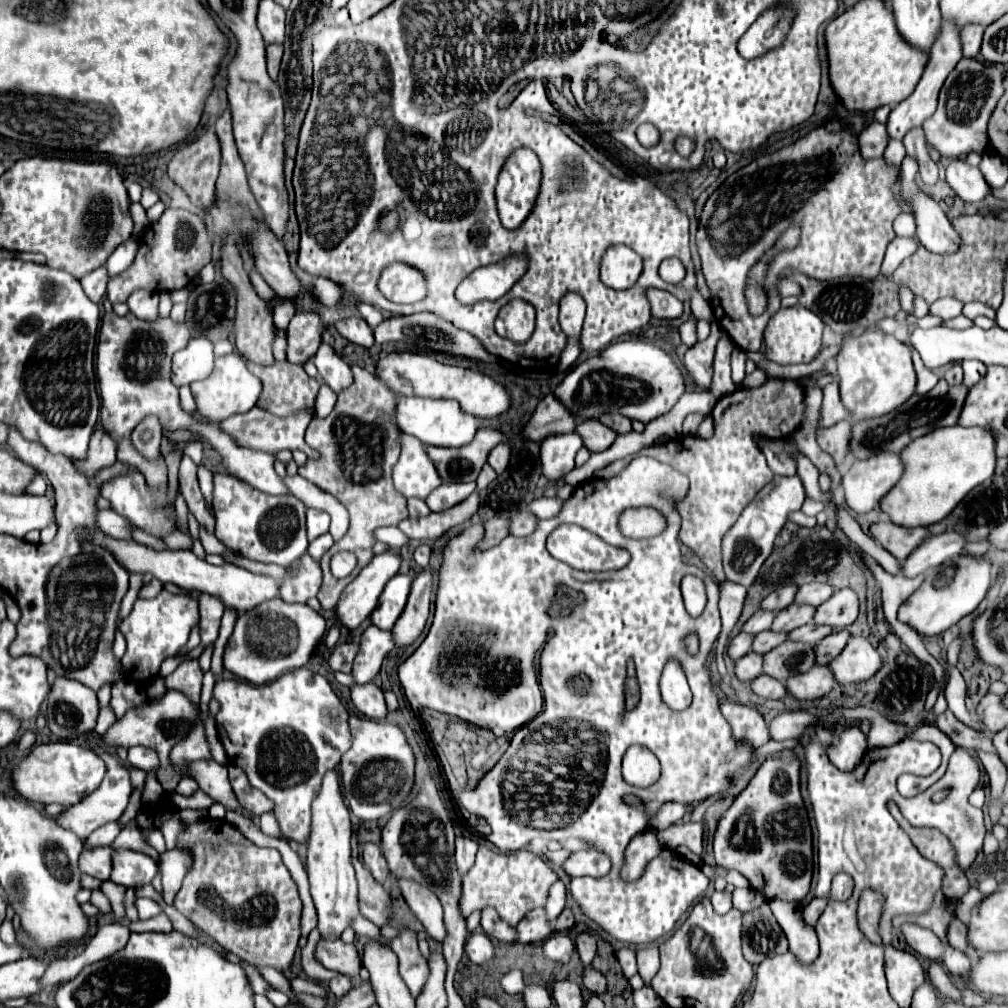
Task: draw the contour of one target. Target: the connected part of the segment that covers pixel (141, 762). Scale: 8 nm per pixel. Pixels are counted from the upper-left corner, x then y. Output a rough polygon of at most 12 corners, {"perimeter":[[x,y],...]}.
{"perimeter":[[144,746],[128,750],[128,762],[142,770],[156,770],[160,760]]}

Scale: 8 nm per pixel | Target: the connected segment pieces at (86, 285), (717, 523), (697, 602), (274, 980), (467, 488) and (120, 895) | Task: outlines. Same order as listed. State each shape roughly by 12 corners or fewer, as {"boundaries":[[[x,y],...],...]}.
{"boundaries":[[[104,266],[80,280],[86,296],[100,302],[106,294]],[[796,380],[736,390],[714,436],[642,450],[690,478],[680,540],[718,582],[722,538],[774,476],[756,438],[804,416]],[[696,576],[682,578],[686,612],[702,614],[706,606],[704,582]],[[260,968],[260,974],[274,986],[290,992],[290,982],[282,972]],[[476,482],[442,484],[428,498],[432,512],[448,510],[476,490]],[[106,880],[102,892],[112,904],[116,922],[126,920],[124,892],[114,882]]]}

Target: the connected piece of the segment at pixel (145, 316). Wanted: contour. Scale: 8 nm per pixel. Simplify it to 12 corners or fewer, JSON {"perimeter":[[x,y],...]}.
{"perimeter":[[138,290],[128,308],[140,320],[158,318],[158,294]]}

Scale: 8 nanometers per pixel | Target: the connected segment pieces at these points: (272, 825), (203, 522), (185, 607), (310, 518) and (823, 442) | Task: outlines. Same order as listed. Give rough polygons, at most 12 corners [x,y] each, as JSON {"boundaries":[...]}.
{"boundaries":[[[273,812],[259,818],[260,829],[278,838],[280,828]],[[184,456],[180,492],[206,532],[214,516],[198,488],[196,464]],[[200,592],[136,600],[122,668],[148,682],[198,624]],[[308,508],[308,540],[326,534],[330,516],[322,510]],[[850,422],[818,430],[818,444],[838,466],[848,456]]]}

